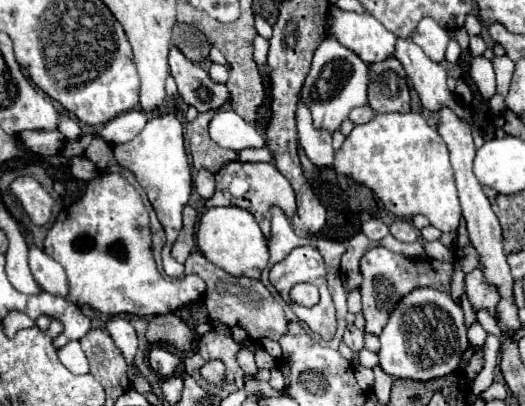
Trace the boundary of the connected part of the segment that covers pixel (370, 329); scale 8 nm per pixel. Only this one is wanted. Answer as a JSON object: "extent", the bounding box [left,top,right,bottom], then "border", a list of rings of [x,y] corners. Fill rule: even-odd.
{"extent":[360,245,452,335],"border":[[[380,245],[370,247],[362,261],[360,261],[360,271],[364,275],[364,283],[360,287],[362,293],[362,313],[366,319],[366,327],[364,333],[372,333],[372,335],[380,335],[380,331],[384,329],[390,311],[394,309],[396,301],[400,301],[406,293],[410,293],[414,287],[426,285],[426,287],[436,287],[440,291],[450,291],[450,281],[452,281],[452,265],[450,263],[442,263],[442,261],[428,261],[428,259],[406,259],[404,255],[392,253]]]}

